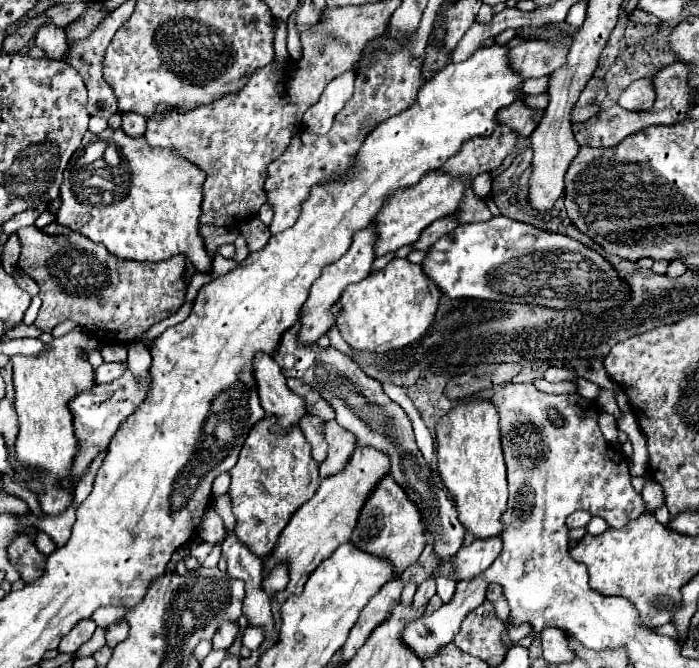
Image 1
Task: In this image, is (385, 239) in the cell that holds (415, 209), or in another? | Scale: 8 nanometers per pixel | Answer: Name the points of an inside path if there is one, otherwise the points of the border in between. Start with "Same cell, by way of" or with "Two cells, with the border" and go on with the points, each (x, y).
Same cell, by way of (394, 227)

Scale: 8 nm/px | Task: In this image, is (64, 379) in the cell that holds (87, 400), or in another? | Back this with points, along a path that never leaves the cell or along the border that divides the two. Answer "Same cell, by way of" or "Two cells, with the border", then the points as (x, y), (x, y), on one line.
Two cells, with the border (71, 478), (72, 461), (78, 452), (78, 440), (73, 432), (73, 417), (68, 403), (76, 395), (82, 393), (82, 391), (92, 389), (95, 384)

